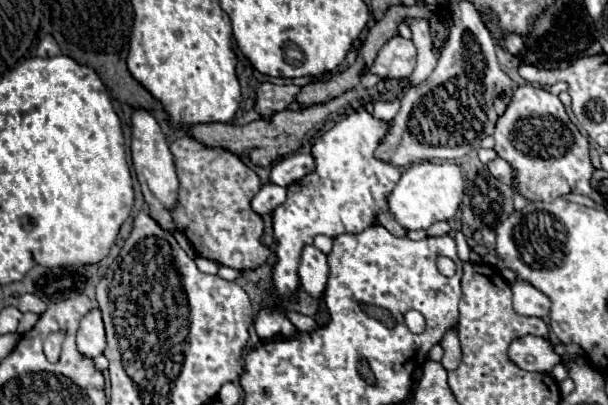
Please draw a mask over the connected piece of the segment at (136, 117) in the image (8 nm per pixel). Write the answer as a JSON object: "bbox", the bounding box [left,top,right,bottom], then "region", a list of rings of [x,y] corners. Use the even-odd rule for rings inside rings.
{"bbox":[131,110,177,232],"region":[[[135,110],[131,116],[131,158],[133,158],[133,168],[137,174],[137,180],[141,184],[141,192],[145,196],[145,202],[149,204],[149,214],[159,222],[161,228],[175,232],[175,224],[171,220],[171,208],[177,198],[177,174],[175,174],[175,164],[173,156],[169,152],[169,144],[161,132],[161,126],[153,118],[149,110]]]}

